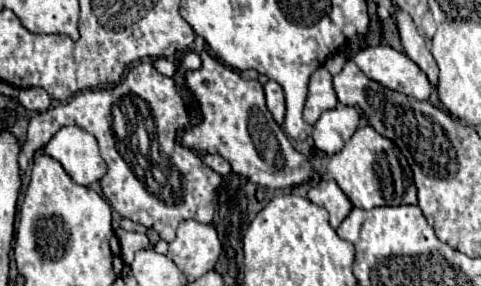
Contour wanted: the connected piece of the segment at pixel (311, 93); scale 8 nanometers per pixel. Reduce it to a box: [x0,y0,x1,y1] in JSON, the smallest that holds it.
[304,66,338,124]

